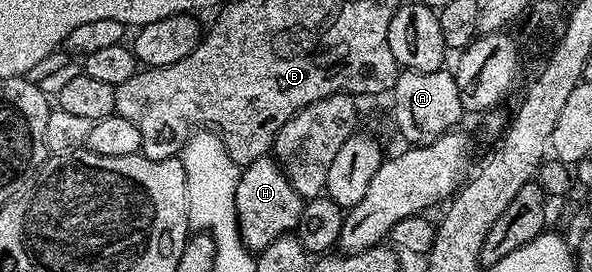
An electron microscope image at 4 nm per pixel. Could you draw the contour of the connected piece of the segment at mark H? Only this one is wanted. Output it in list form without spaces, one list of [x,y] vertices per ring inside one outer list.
[[[269,154],[260,156],[256,161],[245,164],[238,176],[236,207],[242,229],[242,241],[251,252],[259,253],[283,232],[304,206],[304,200],[298,194],[291,176],[282,172],[282,167]]]

